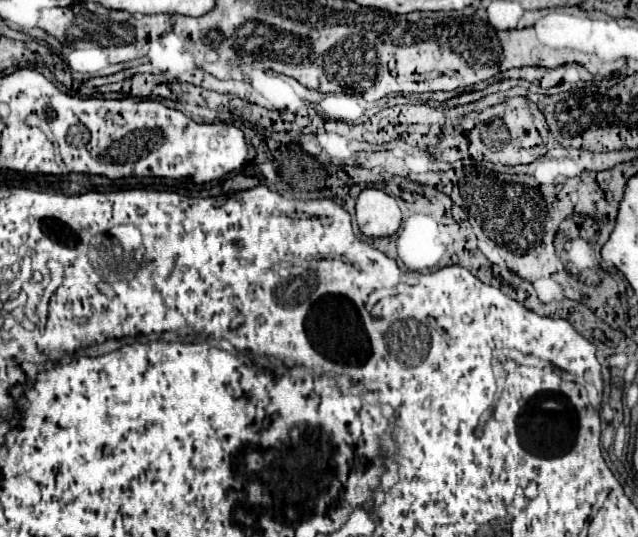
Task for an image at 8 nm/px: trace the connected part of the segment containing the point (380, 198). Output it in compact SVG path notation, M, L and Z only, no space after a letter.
M365 189L359 195L355 219L365 237L391 237L401 227L397 201L379 189Z

